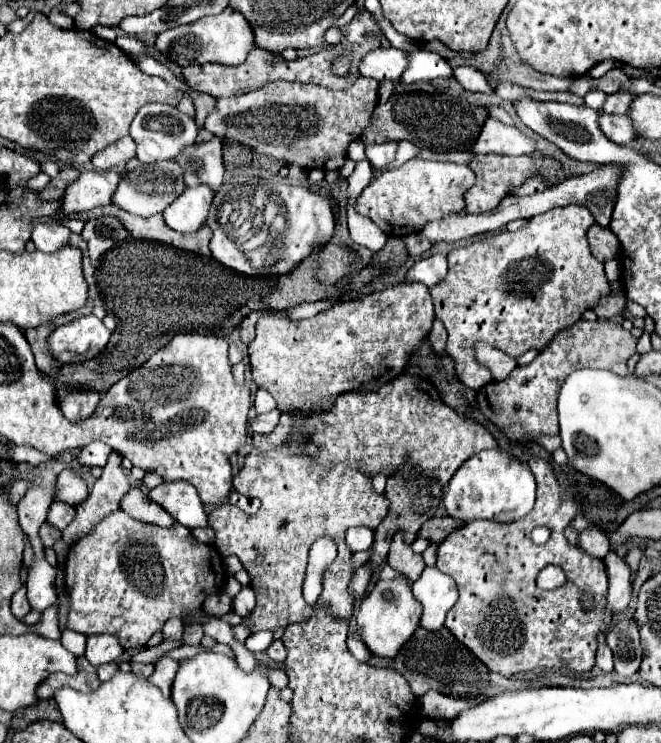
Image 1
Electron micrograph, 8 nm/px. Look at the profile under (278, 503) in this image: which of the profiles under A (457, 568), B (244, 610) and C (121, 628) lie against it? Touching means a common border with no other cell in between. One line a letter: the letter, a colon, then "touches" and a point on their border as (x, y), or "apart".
A: apart
B: touches (255, 601)
C: touches (218, 551)

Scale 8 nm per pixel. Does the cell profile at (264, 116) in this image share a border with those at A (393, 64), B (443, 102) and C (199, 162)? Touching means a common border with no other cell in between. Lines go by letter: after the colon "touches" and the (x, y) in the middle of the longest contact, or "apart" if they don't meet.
A: touches (370, 78)
B: touches (369, 121)
C: touches (220, 135)

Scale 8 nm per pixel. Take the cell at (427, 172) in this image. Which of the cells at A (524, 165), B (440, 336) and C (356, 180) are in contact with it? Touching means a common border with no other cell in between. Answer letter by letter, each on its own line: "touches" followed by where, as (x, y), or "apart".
A: touches (470, 187)
B: apart
C: touches (364, 189)

